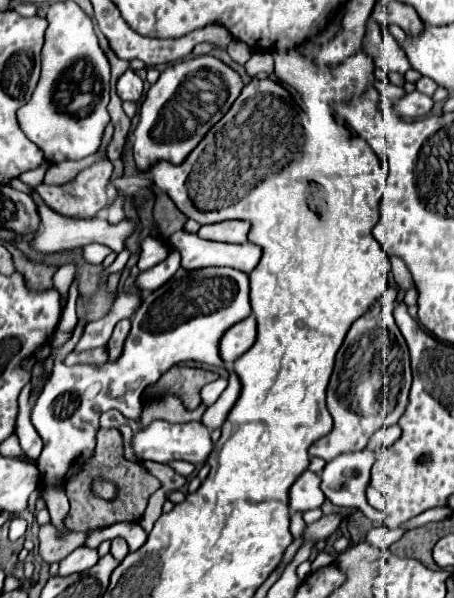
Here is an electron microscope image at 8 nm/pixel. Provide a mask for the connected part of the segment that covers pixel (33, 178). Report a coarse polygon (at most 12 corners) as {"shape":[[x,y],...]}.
{"shape":[[48,163],[40,169],[22,173],[22,181],[30,187],[38,187],[44,179]]}

